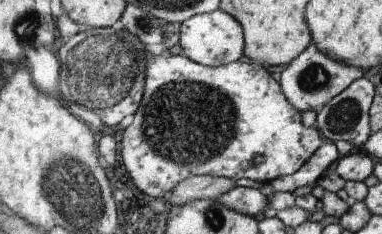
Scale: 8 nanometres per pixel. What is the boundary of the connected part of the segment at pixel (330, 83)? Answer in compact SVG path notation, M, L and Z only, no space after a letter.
M311 43L306 51L295 57L285 70L279 75L282 82L283 93L286 94L287 101L295 106L299 111L319 111L329 103L333 97L337 97L344 89L359 78L363 78L365 70L351 65L344 65L340 61L335 61L321 53L315 44Z

